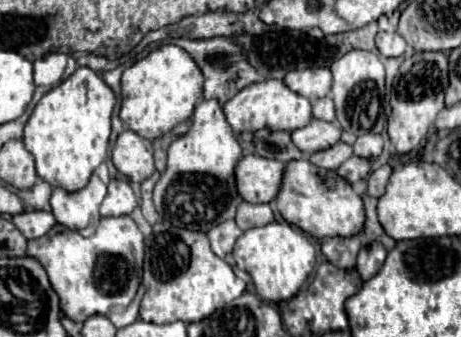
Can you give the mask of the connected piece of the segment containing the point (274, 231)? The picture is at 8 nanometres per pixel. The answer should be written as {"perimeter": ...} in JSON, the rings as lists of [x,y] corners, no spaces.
{"perimeter":[[[270,222],[260,228],[246,230],[234,246],[234,258],[244,264],[252,276],[256,294],[266,302],[284,302],[297,294],[306,283],[308,274],[314,270],[316,252],[308,238],[286,222]]]}

